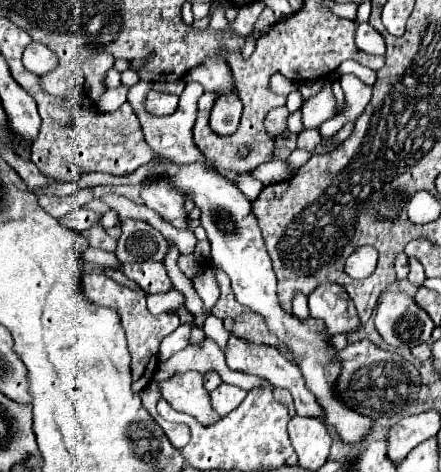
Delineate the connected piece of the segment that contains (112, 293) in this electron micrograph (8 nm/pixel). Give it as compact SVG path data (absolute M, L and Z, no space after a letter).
M84 273L80 281L80 291L86 295L88 301L100 307L110 307L116 309L120 315L120 323L126 333L128 341L128 351L130 351L130 369L132 369L132 391L138 393L142 391L154 377L154 371L158 367L158 347L166 335L170 335L178 325L178 315L176 313L162 313L162 315L152 315L146 309L146 299L144 293L138 293L134 289L122 287L114 279L102 275L102 273Z

